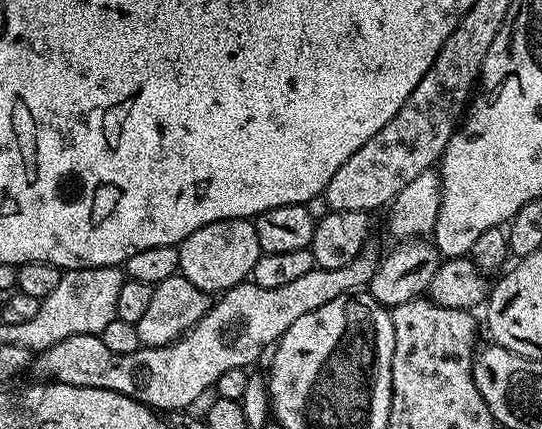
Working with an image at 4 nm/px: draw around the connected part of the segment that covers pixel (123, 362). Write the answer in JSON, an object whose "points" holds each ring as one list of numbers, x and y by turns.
{"points":[[366,248,347,268,314,268,292,284,283,284,283,288,259,288,259,284,246,280,224,291,209,311,175,342,119,356,119,352,111,352,96,334,67,336,67,340,40,351,31,363,31,370,41,380,75,384,79,388,107,388,131,396,131,400,139,400,158,412,189,410,192,402,216,387,223,372,249,368,265,349,268,351,280,340,299,316,307,316,307,312,315,312,315,308,323,308,323,304,331,304,339,296,368,287,378,265,379,254]]}

